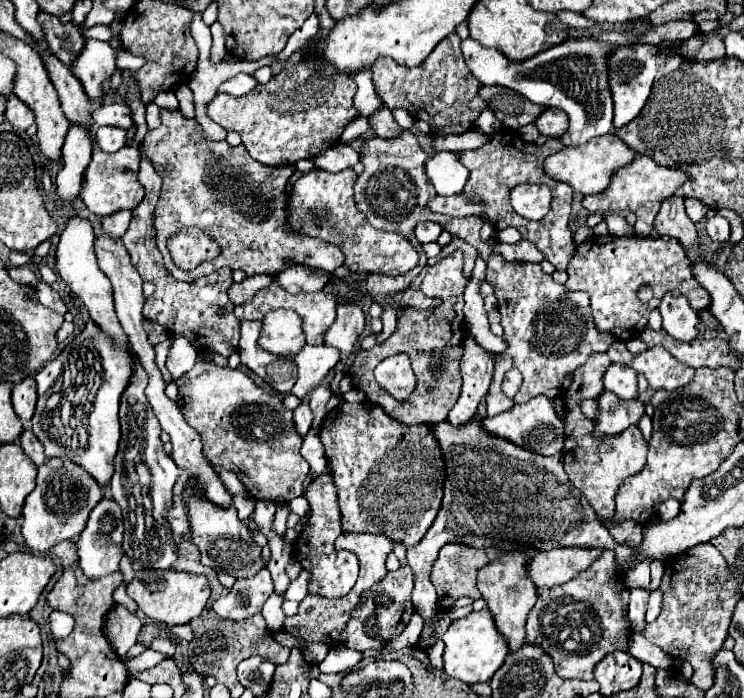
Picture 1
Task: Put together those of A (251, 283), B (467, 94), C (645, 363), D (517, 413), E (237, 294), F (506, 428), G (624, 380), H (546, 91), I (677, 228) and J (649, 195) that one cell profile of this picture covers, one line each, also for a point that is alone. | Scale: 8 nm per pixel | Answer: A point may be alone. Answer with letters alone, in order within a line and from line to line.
A E
B
C
D F
G
H
I
J

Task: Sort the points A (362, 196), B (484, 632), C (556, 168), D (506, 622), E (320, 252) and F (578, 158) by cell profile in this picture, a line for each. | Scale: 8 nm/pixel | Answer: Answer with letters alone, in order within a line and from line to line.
A
B
C F
D
E

